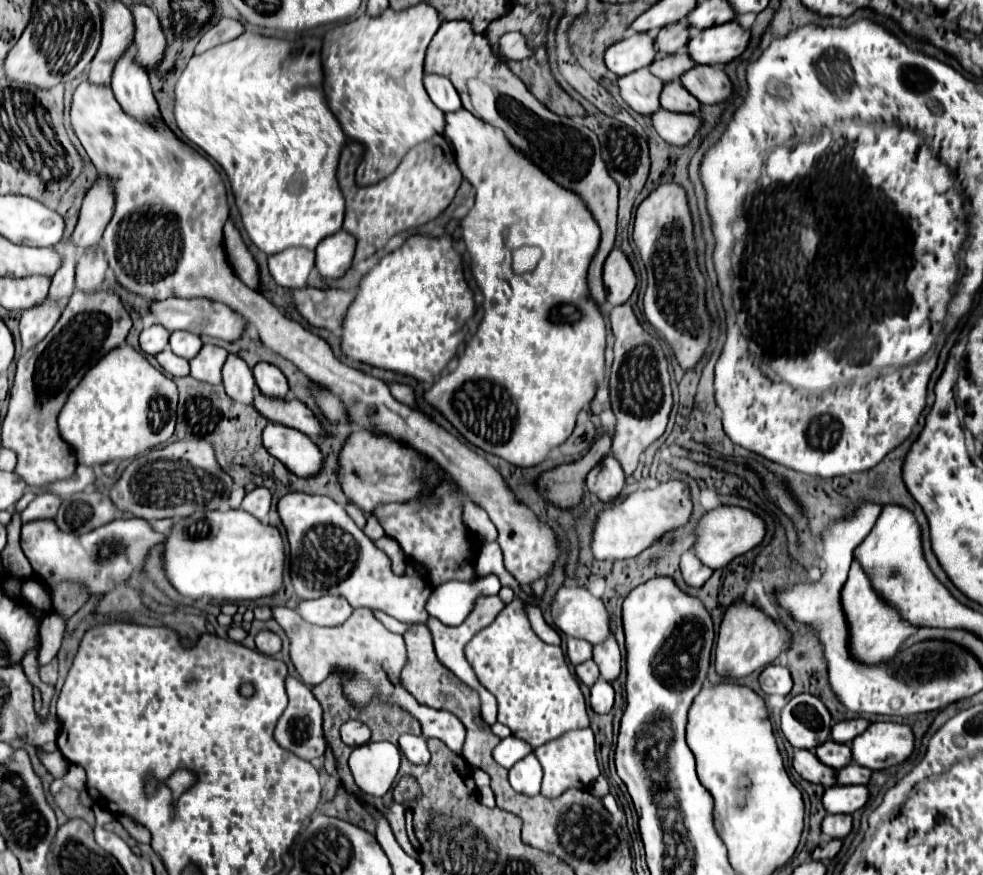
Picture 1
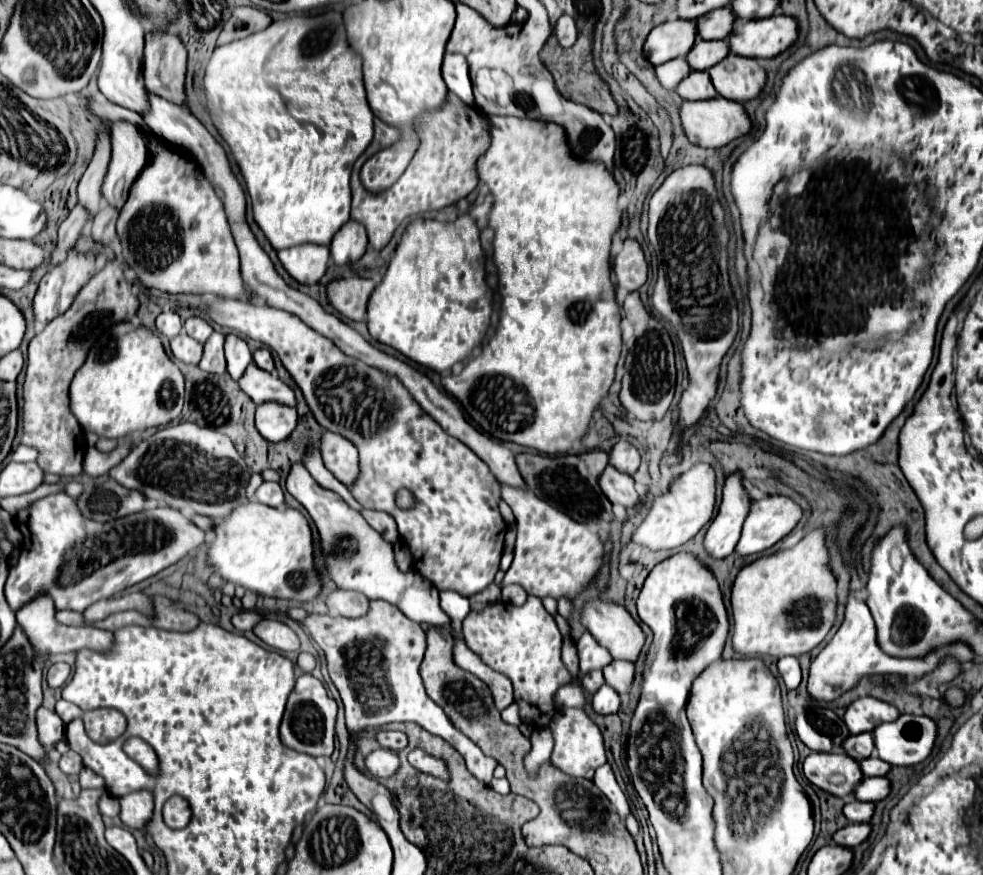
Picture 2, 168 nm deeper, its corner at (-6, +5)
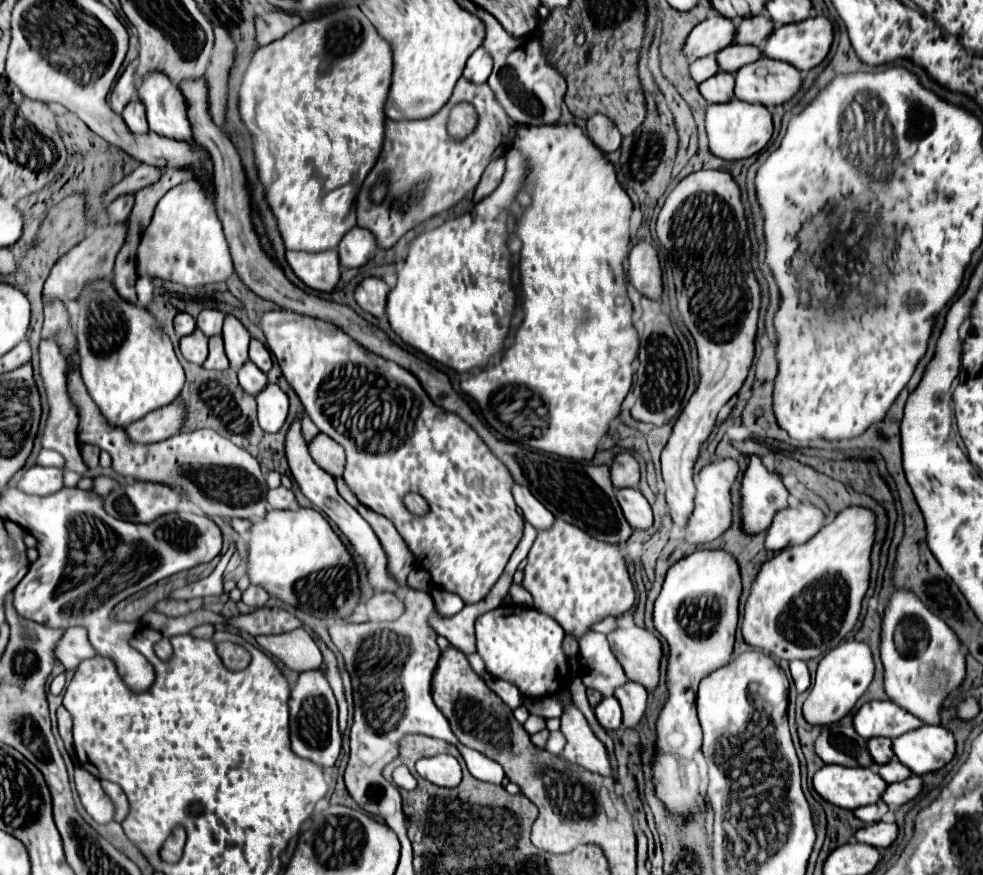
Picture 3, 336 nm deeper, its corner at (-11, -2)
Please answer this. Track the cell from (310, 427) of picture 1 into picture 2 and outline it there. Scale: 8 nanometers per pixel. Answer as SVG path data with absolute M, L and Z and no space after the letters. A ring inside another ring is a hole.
M254 363L246 369L246 373L242 375L242 381L238 385L258 405L264 401L280 401L284 405L296 407L294 391L286 383L282 383L276 373L266 373L266 371L258 369Z

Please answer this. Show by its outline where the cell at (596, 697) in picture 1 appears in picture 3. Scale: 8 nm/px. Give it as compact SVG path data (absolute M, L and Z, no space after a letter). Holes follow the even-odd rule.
M607 696L603 698L597 706L595 706L595 716L599 720L599 724L607 730L615 730L621 726L621 706L617 702L615 696Z

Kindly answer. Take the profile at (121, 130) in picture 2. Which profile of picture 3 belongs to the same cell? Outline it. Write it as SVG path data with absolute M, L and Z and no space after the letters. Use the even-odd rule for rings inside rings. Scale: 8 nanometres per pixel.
M131 100L125 110L123 110L123 120L127 124L127 128L133 132L133 134L145 134L149 132L147 128L147 120L143 116L143 106L137 102L137 100Z

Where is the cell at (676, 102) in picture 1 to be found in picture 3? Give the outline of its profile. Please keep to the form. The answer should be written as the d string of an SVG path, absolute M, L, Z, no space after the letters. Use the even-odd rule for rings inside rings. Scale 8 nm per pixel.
M719 72L699 84L699 92L707 102L729 102L733 98L733 74Z

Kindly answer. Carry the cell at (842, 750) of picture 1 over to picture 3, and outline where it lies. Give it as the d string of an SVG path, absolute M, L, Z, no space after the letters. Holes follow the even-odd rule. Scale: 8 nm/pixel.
M871 738L867 742L867 750L869 750L875 764L887 764L891 760L891 756L893 756L889 738Z

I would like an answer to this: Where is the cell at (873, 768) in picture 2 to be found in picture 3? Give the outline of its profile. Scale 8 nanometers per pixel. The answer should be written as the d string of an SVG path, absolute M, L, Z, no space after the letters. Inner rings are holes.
M891 760L891 762L883 764L883 766L879 766L879 768L877 768L877 774L879 774L887 784L891 784L891 782L907 780L907 778L911 776L911 770L909 770L907 766L903 766L903 764L899 764L899 760Z

